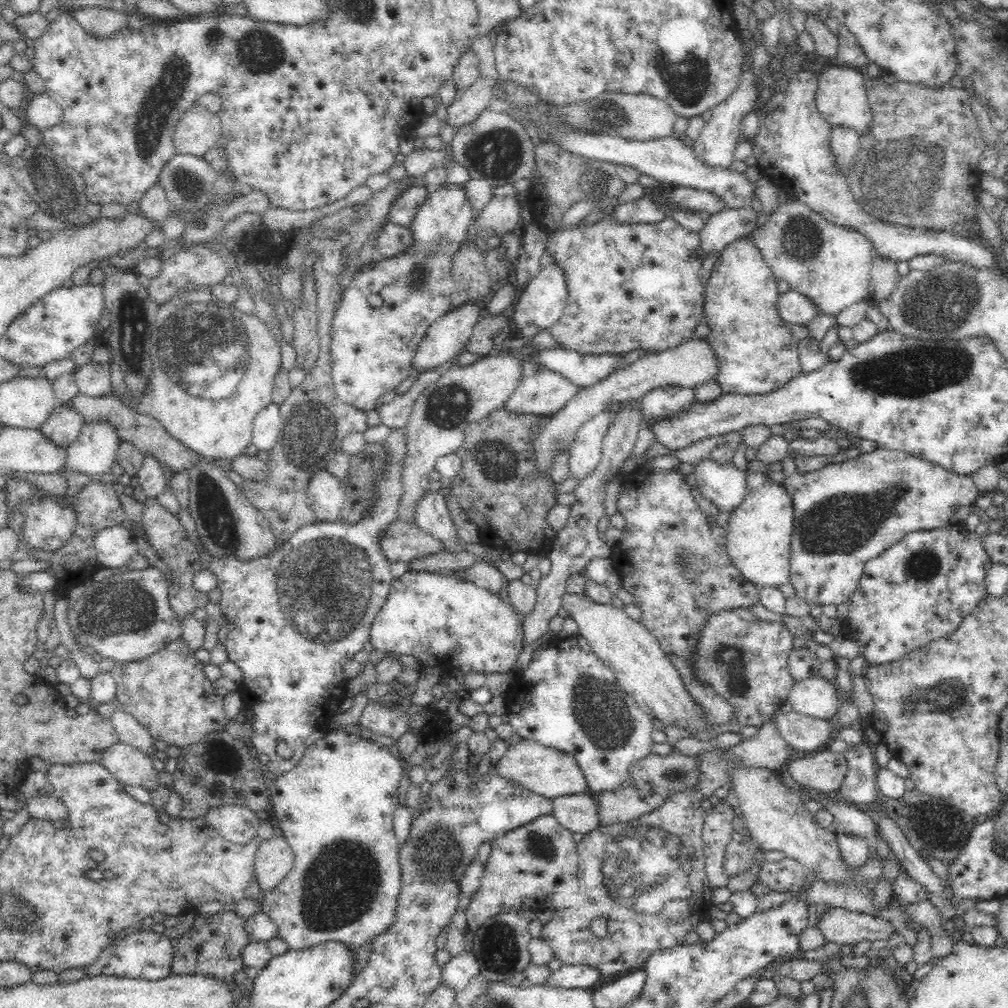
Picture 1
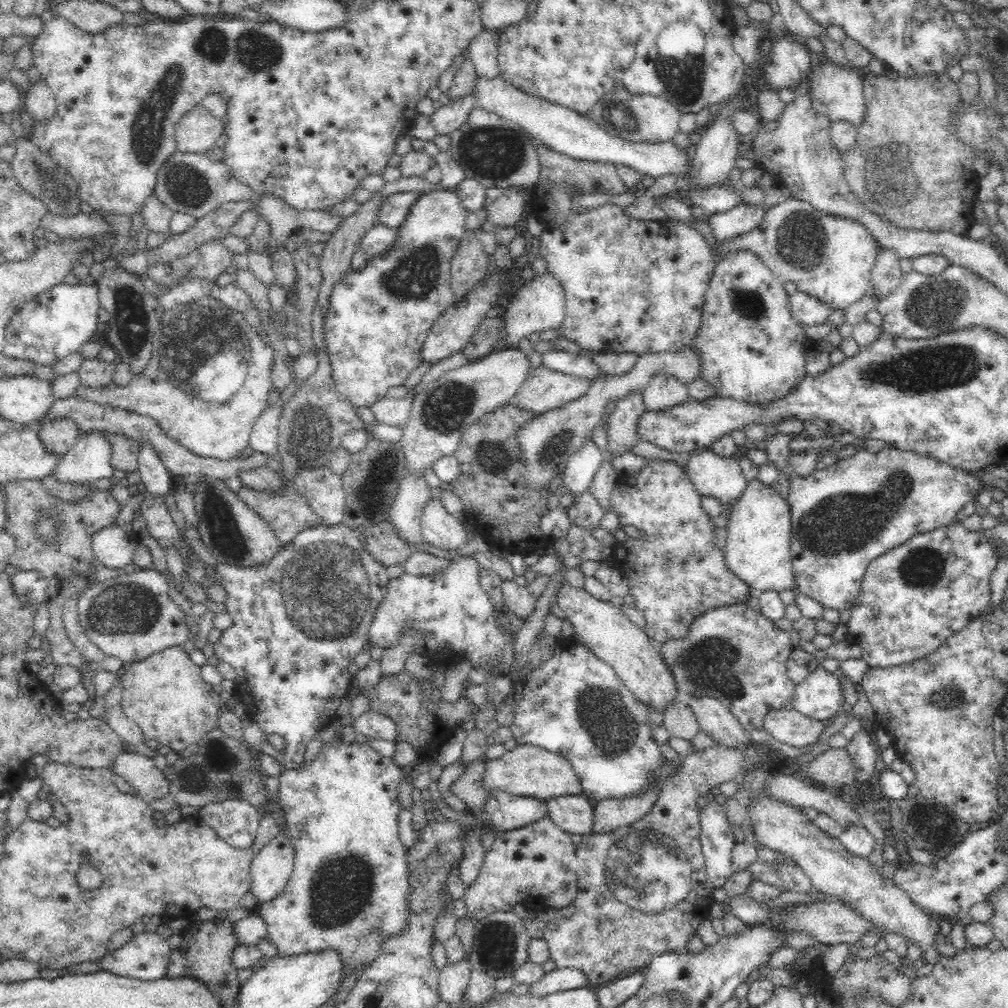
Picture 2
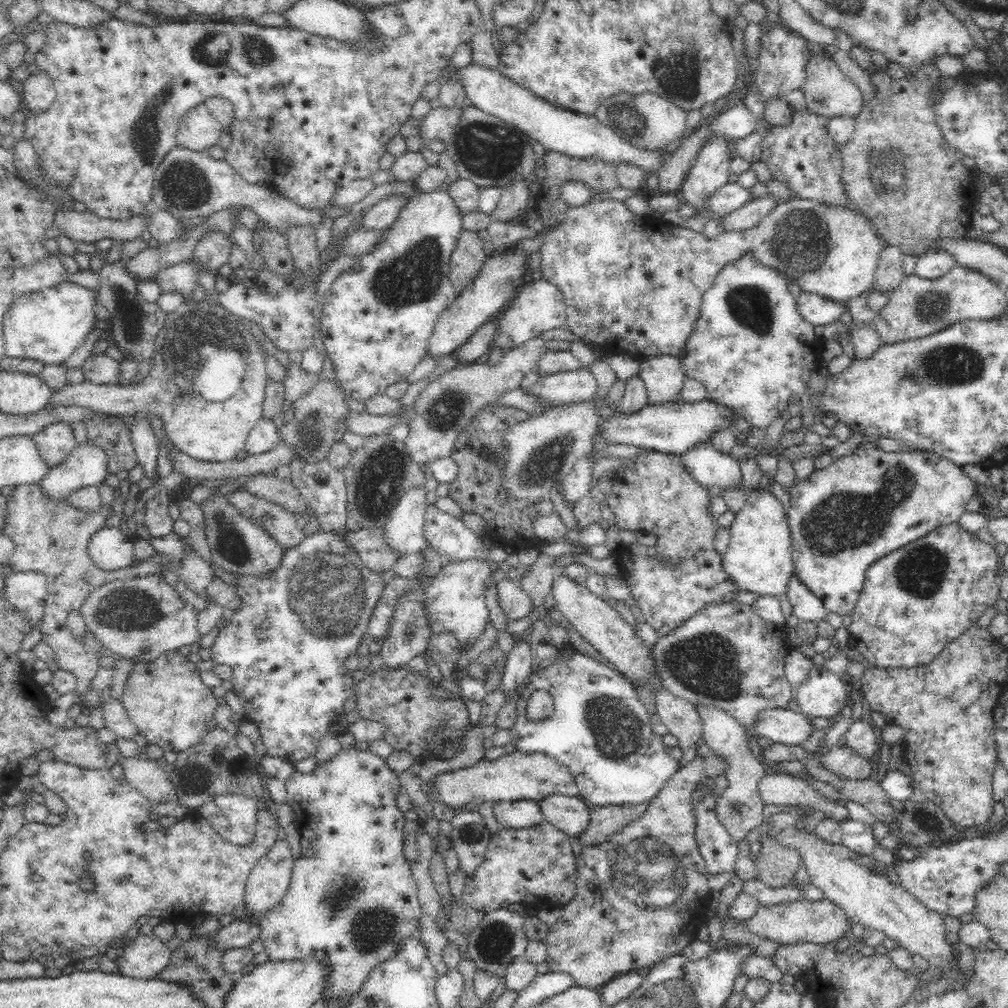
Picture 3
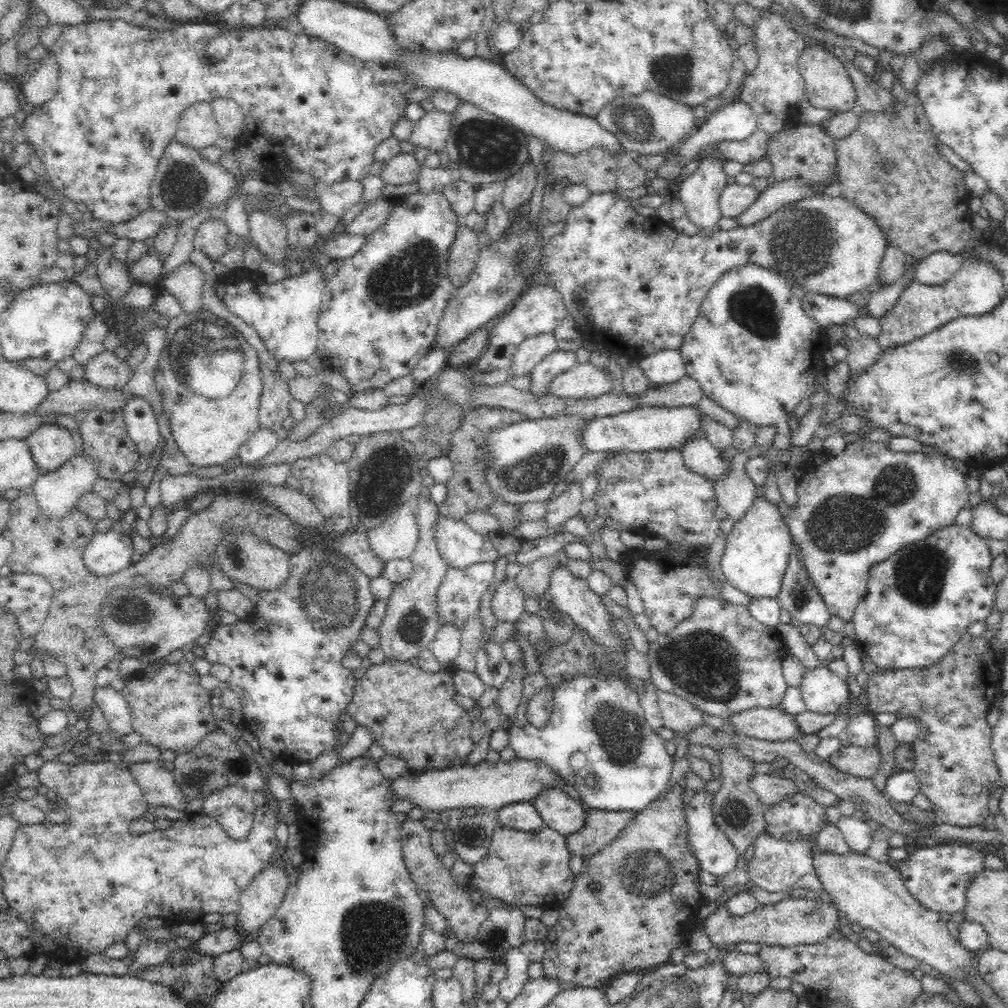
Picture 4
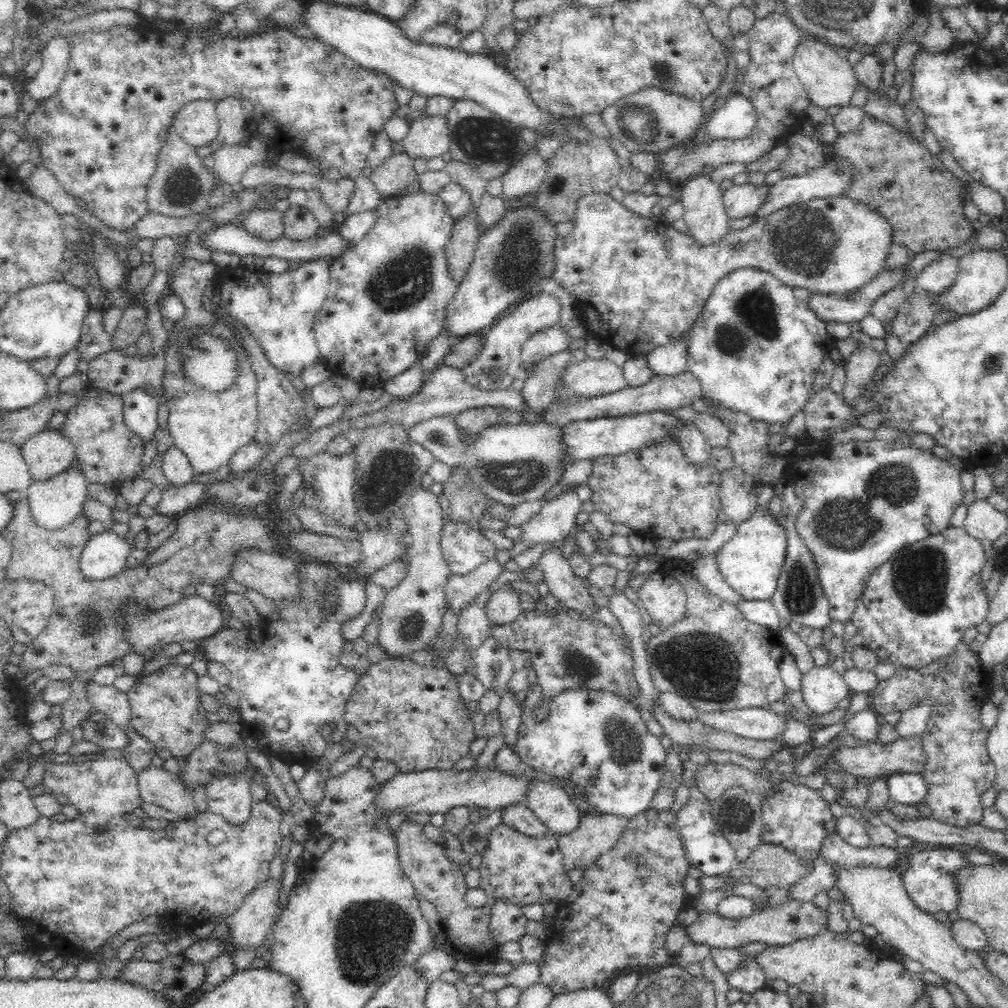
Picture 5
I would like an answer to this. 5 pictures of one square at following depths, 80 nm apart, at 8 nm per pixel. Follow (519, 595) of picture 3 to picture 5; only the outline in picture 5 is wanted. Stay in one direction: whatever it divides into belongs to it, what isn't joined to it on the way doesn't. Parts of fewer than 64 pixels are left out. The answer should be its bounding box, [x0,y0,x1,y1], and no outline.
[483,585,523,626]

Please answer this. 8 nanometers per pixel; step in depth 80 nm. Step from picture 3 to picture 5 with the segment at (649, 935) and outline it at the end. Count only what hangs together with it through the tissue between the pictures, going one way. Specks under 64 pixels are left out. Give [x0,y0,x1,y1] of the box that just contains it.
[538,810,692,995]

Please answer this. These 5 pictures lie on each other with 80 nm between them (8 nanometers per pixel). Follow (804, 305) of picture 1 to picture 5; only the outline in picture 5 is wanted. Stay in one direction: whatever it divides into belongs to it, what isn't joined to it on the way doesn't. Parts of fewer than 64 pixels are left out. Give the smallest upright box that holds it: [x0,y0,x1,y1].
[806,266,907,325]

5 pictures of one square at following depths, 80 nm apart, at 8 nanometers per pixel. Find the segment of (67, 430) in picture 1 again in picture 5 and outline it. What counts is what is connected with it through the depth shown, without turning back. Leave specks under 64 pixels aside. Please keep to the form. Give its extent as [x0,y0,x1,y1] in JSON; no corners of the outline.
[21,426,75,481]

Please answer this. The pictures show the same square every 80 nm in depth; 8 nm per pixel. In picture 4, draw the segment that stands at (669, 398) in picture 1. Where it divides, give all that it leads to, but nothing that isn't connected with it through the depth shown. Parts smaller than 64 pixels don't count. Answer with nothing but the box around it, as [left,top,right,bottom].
[639,349,687,387]

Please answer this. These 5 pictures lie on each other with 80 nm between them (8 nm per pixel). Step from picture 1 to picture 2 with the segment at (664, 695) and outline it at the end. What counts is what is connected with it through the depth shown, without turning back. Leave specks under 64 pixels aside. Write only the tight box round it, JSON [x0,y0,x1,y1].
[556,580,680,710]

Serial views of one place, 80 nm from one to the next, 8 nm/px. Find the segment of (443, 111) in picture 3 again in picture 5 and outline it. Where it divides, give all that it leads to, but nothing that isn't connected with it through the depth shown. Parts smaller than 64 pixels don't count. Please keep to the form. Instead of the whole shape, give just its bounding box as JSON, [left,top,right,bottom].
[398,116,450,161]

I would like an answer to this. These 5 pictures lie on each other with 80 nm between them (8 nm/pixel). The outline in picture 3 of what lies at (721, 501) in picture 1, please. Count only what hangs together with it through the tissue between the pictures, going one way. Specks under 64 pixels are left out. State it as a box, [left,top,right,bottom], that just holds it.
[681,442,743,490]

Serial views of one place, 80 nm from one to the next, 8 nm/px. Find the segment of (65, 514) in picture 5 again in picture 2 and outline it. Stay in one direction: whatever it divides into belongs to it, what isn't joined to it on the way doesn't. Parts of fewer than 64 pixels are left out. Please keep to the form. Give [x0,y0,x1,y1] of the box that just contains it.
[51,431,112,485]

